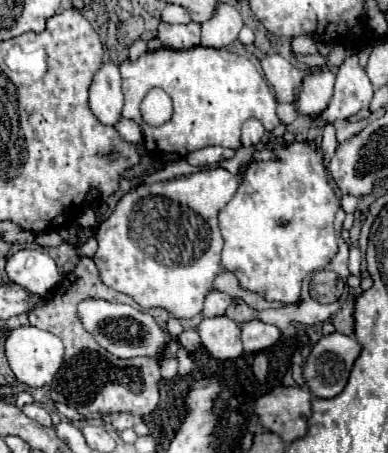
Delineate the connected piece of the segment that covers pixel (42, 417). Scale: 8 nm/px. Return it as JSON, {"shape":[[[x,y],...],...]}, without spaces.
{"shape":[[[34,402],[34,404],[28,404],[28,406],[24,406],[24,408],[22,408],[22,412],[24,412],[26,416],[34,418],[34,420],[36,420],[38,424],[44,424],[44,426],[52,426],[48,410],[46,410],[46,408],[42,406],[42,404],[38,404],[38,402]]]}

